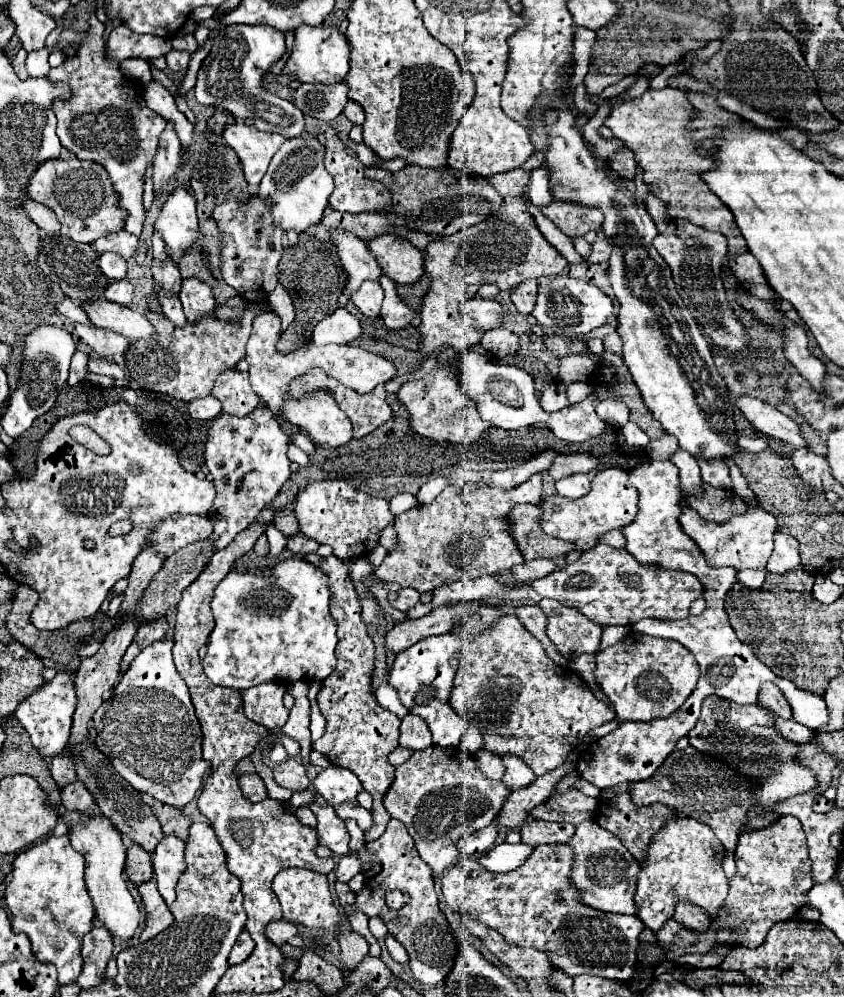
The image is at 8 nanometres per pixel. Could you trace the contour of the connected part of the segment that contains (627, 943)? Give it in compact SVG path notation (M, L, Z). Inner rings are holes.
M539 845L519 869L509 873L491 873L477 859L461 859L443 875L443 895L453 911L497 929L511 945L545 951L551 965L571 977L599 975L629 981L637 961L637 937L645 925L635 915L601 913L581 905L577 889L569 885L571 867L569 845Z

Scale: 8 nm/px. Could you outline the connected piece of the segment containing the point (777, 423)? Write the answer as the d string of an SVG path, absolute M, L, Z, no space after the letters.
M739 397L737 407L741 413L755 425L757 431L781 439L783 443L793 445L795 449L807 449L805 439L801 437L801 427L797 421L789 419L769 403L763 403L753 397Z

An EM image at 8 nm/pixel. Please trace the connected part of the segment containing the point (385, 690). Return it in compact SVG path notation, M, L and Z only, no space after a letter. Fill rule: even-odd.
M387 659L385 681L383 681L383 683L381 683L381 687L377 689L377 693L375 693L375 699L377 699L377 703L379 703L381 707L385 707L387 711L391 711L391 713L395 713L399 719L403 719L403 717L405 717L409 711L407 711L407 709L401 705L401 701L397 699L397 693L395 693L395 689L387 685L387 673L389 673L391 665L393 665L393 659Z

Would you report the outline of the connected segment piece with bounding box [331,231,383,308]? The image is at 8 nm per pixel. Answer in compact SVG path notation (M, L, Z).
M333 231L331 233L335 239L335 247L339 249L339 257L343 263L343 269L349 275L345 293L339 297L339 304L345 308L350 296L361 287L363 281L377 281L383 275L383 269L377 265L377 259L373 253L369 253L369 247L365 241L355 237L353 233L343 233L343 231Z

